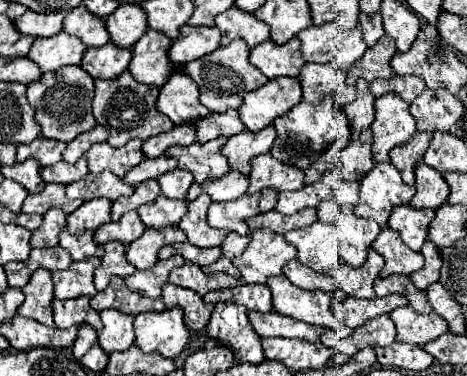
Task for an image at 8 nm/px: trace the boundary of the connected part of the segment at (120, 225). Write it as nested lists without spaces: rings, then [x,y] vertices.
[[[130,211],[124,215],[124,219],[110,221],[106,225],[98,227],[94,231],[94,241],[98,245],[104,245],[108,241],[120,241],[120,243],[128,245],[128,243],[136,241],[144,233],[144,229],[146,227],[144,227],[144,223],[140,223],[140,217],[134,211]]]

